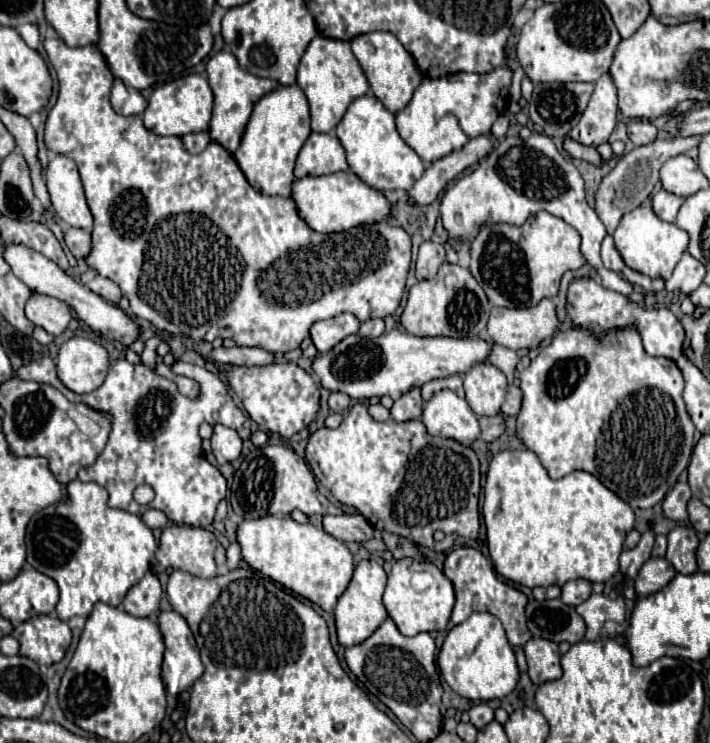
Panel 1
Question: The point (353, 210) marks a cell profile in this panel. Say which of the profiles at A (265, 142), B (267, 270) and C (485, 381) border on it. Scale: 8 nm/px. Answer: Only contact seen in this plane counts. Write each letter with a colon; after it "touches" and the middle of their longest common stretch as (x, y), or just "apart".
A: touches (290, 187)
B: touches (331, 232)
C: apart

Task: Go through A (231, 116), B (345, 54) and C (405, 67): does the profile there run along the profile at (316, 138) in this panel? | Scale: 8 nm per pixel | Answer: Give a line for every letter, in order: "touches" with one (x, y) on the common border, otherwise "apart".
A: apart
B: touches (322, 132)
C: apart

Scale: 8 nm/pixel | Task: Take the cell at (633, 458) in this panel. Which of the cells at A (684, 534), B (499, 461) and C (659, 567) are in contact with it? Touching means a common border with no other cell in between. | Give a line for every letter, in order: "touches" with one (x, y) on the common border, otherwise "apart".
A: apart
B: touches (578, 470)
C: apart

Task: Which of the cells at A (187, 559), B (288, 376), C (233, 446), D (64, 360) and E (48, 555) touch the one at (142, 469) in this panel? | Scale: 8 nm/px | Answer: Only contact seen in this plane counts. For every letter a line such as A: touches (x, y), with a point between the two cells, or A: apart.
A: touches (188, 525)
B: touches (231, 391)
C: touches (230, 427)
D: touches (71, 389)
E: touches (108, 497)

